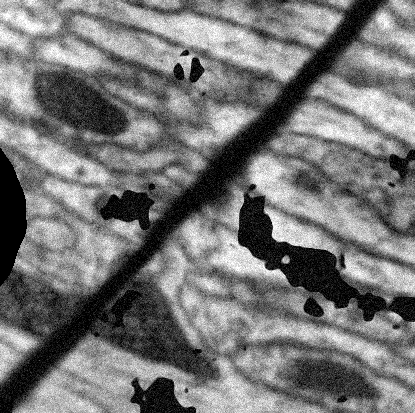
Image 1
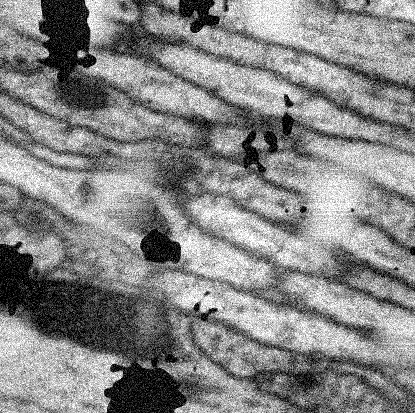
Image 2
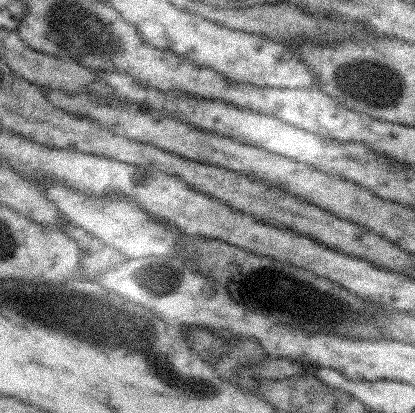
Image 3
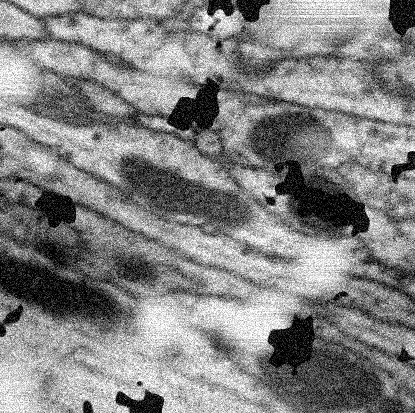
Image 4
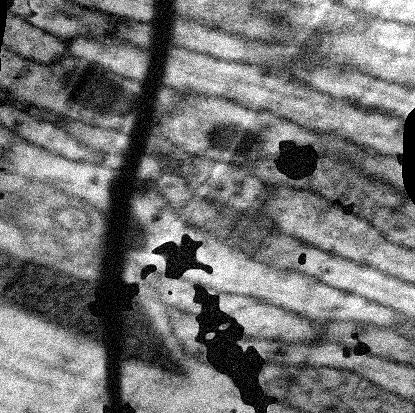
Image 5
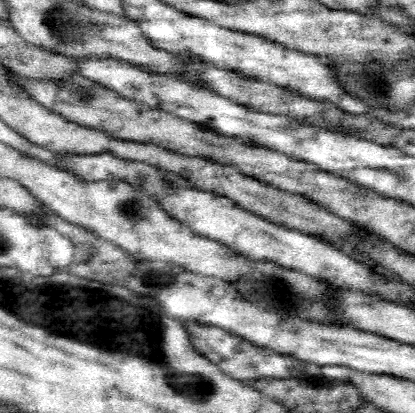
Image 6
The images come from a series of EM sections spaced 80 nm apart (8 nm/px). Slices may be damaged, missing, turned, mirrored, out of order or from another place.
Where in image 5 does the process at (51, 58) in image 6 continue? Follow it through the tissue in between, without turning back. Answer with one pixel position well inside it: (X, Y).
(32, 43)

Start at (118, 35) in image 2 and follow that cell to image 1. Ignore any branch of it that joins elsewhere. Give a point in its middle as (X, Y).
(22, 9)

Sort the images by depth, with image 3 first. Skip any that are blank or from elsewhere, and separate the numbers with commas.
3, 6, 2, 5, 1, 4

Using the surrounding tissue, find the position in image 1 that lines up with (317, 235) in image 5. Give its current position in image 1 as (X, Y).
(311, 215)

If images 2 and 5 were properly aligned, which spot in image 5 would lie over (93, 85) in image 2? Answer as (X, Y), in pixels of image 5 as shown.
(121, 86)

